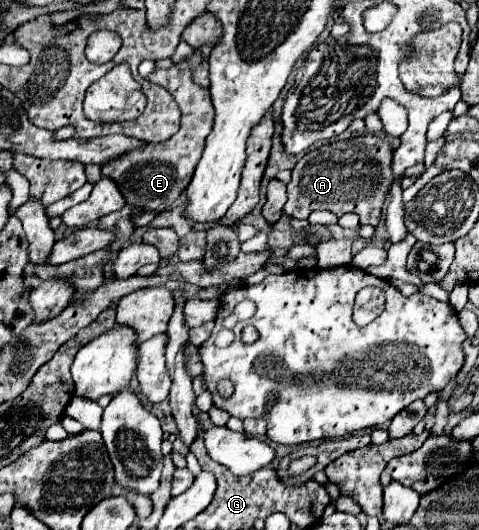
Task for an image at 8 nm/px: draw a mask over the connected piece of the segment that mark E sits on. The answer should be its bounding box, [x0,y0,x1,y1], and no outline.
[103,49,213,213]

